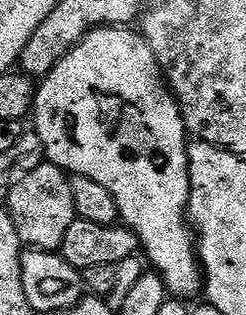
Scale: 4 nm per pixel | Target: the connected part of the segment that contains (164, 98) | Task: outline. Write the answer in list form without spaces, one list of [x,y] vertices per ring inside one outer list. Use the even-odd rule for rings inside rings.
[[[95,28],[45,76],[35,93],[33,130],[45,145],[46,162],[55,163],[71,175],[89,177],[113,193],[119,218],[139,238],[146,262],[158,271],[172,296],[188,297],[198,291],[200,294],[205,287],[197,239],[189,226],[187,209],[191,196],[187,164],[189,132],[179,112],[179,102],[167,86],[157,57],[153,57],[153,49],[149,49],[138,30],[131,30],[135,29]]]

